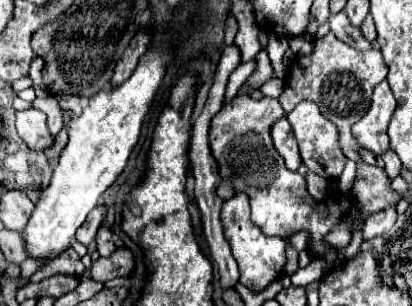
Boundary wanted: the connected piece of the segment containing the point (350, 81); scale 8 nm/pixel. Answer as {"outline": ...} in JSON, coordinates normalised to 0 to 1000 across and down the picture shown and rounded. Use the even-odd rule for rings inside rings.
{"outline":[[[801,105],[786,124],[762,131],[762,176],[752,190],[718,190],[709,203],[694,242],[694,288],[689,288],[689,307],[680,314],[680,340],[689,366],[704,373],[704,359],[714,359],[714,346],[733,327],[767,333],[777,346],[777,366],[816,405],[825,438],[825,484],[835,510],[859,529],[874,529],[869,516],[874,471],[864,464],[864,451],[854,451],[850,412],[888,373],[898,346],[903,294],[913,275],[937,261],[937,242],[942,242],[942,222],[932,216],[927,176],[913,157],[888,170],[854,163],[850,150],[835,150]]]}

